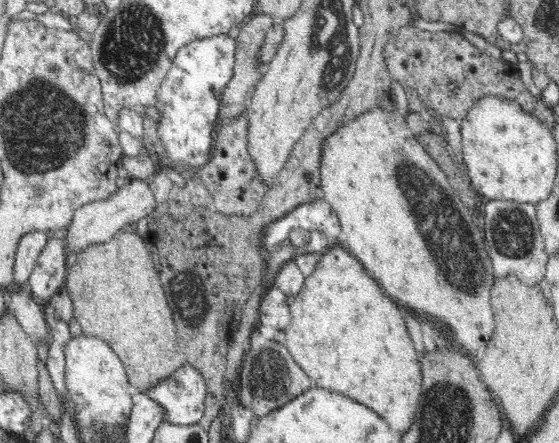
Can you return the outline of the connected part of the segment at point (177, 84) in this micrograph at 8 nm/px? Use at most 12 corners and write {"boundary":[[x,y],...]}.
{"boundary":[[236,38],[190,41],[154,103],[167,153],[186,176],[210,161]]}

